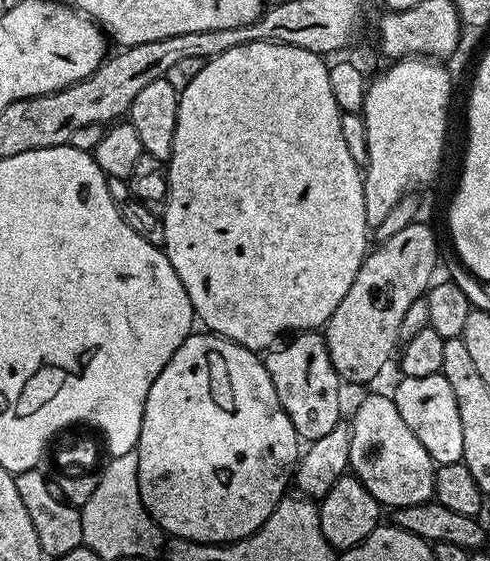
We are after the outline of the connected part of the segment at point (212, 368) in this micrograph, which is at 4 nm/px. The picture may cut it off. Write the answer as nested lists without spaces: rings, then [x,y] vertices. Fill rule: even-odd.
[[[209,331],[198,332],[191,332],[190,337],[184,339],[184,343],[180,343],[180,347],[176,347],[176,355],[172,355],[172,359],[168,359],[164,371],[160,371],[160,375],[156,375],[156,383],[152,383],[152,387],[148,391],[136,450],[138,486],[144,507],[149,511],[150,518],[162,528],[163,534],[209,545],[229,545],[232,541],[252,536],[268,519],[268,515],[272,515],[272,511],[276,511],[282,498],[287,496],[292,485],[294,466],[298,464],[300,456],[300,438],[296,427],[292,427],[292,419],[288,419],[284,407],[280,407],[280,398],[276,395],[276,387],[272,387],[272,375],[268,375],[265,360],[255,350],[237,345],[236,342],[229,341],[227,337],[219,337],[218,334]]]

